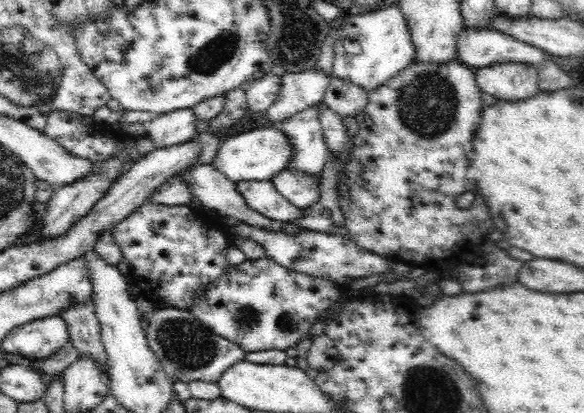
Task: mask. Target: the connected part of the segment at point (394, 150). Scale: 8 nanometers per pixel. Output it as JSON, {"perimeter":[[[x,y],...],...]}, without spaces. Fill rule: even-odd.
{"perimeter":[[[458,60],[450,61],[441,65],[418,64],[412,62],[404,70],[393,76],[388,84],[378,87],[376,90],[368,93],[367,104],[364,111],[360,111],[354,117],[357,120],[359,131],[353,138],[350,154],[342,166],[341,172],[338,174],[338,184],[336,184],[336,193],[338,193],[338,207],[342,211],[344,217],[344,230],[360,248],[368,249],[370,252],[376,252],[380,256],[396,260],[396,262],[404,262],[411,267],[426,268],[427,271],[436,272],[440,277],[443,270],[455,270],[455,275],[451,276],[456,279],[465,292],[482,292],[484,288],[494,288],[498,284],[510,284],[516,282],[516,274],[523,267],[522,261],[513,259],[506,255],[504,249],[494,247],[492,242],[487,238],[488,232],[492,230],[492,218],[488,214],[488,208],[484,203],[484,198],[480,194],[476,194],[474,202],[470,204],[470,208],[462,210],[456,206],[456,198],[462,196],[464,192],[476,192],[476,182],[466,178],[466,170],[468,170],[467,152],[472,150],[472,138],[476,136],[476,124],[480,122],[480,113],[483,106],[480,99],[480,89],[476,84],[474,70],[460,63]]]}

